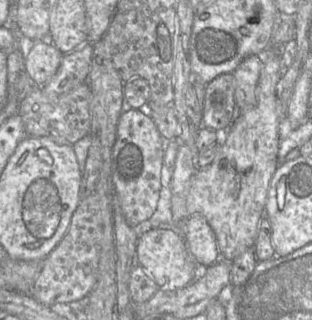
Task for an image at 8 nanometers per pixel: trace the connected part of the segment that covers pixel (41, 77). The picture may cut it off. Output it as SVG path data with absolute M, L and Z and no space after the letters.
M32 42L24 63L35 86L42 87L56 73L62 57L63 54L51 42Z

